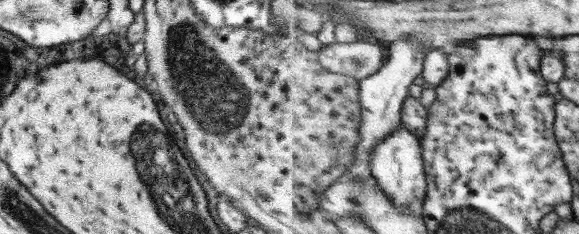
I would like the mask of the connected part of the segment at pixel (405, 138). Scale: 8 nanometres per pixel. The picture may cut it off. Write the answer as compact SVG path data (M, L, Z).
M403 122L395 133L381 141L378 148L371 153L371 171L373 178L383 187L397 209L409 209L413 214L423 217L428 182L426 178L426 161L423 158L423 141L419 135L411 132Z

